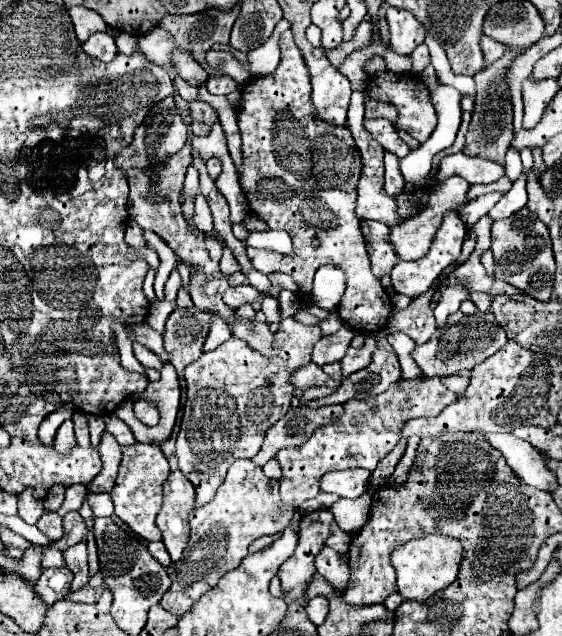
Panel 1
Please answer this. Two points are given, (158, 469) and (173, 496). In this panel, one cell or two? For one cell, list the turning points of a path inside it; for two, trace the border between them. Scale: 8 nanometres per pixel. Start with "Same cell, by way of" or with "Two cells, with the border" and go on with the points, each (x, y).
Two cells, with the border (161, 540), (162, 535), (155, 521), (162, 507), (163, 485), (166, 483), (171, 472)

